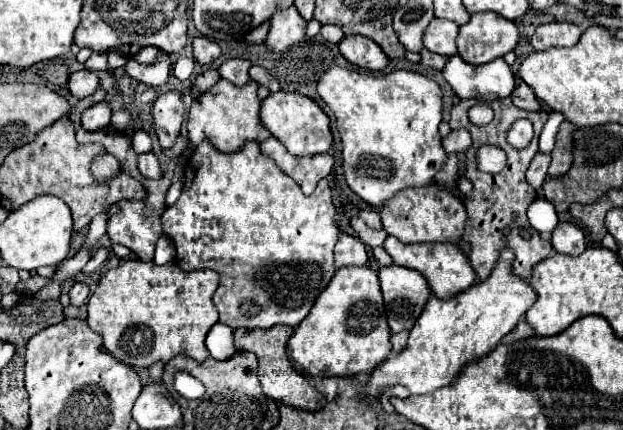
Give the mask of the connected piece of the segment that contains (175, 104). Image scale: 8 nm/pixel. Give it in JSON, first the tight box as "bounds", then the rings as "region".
{"bounds":[151,92,183,148],"region":[[[165,92],[161,94],[151,108],[151,118],[153,118],[153,128],[157,132],[157,138],[163,148],[171,148],[181,122],[183,122],[183,102],[179,92]]]}

